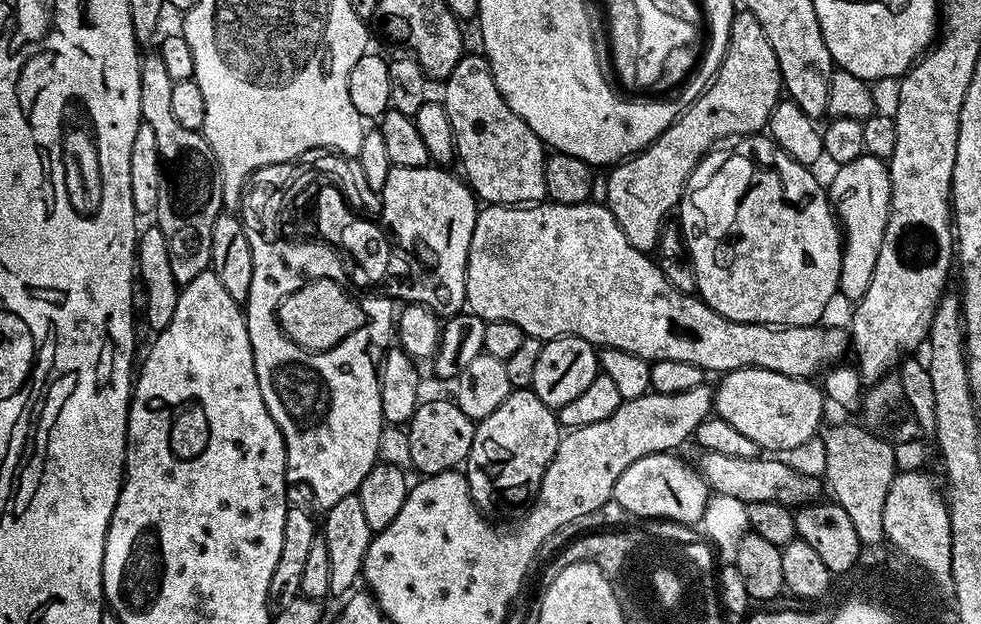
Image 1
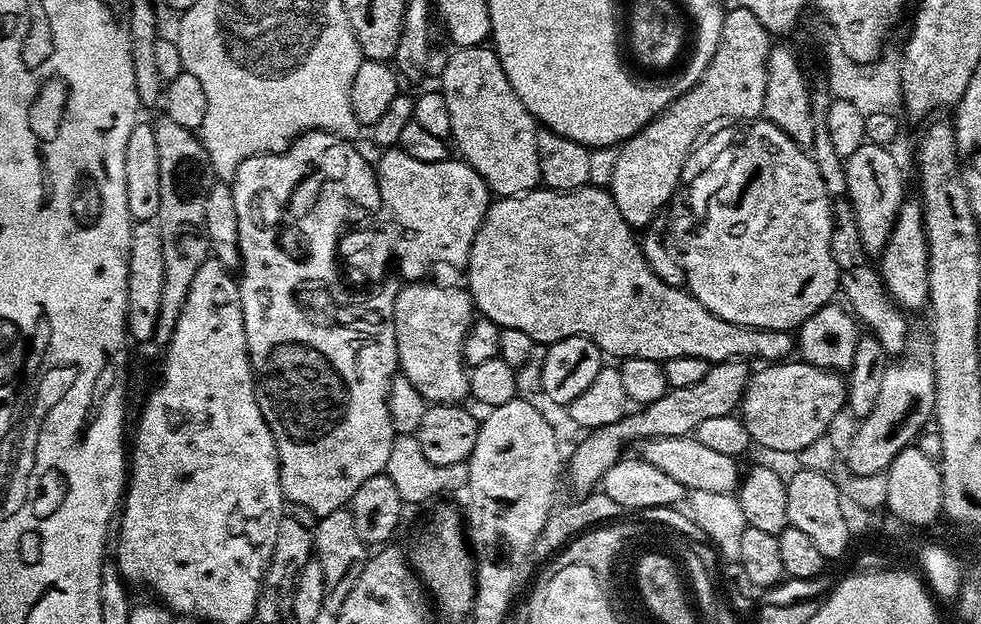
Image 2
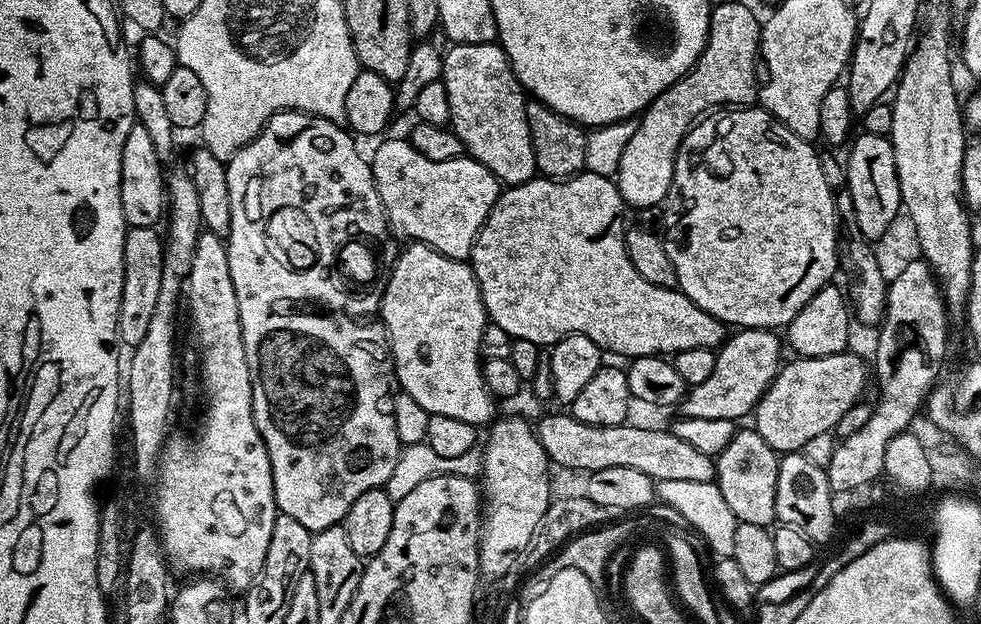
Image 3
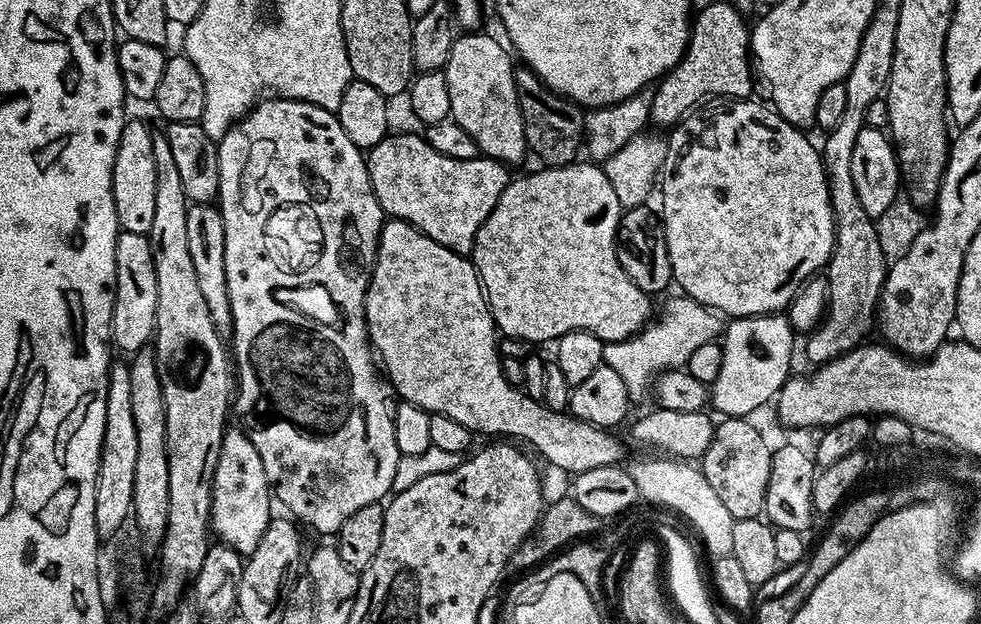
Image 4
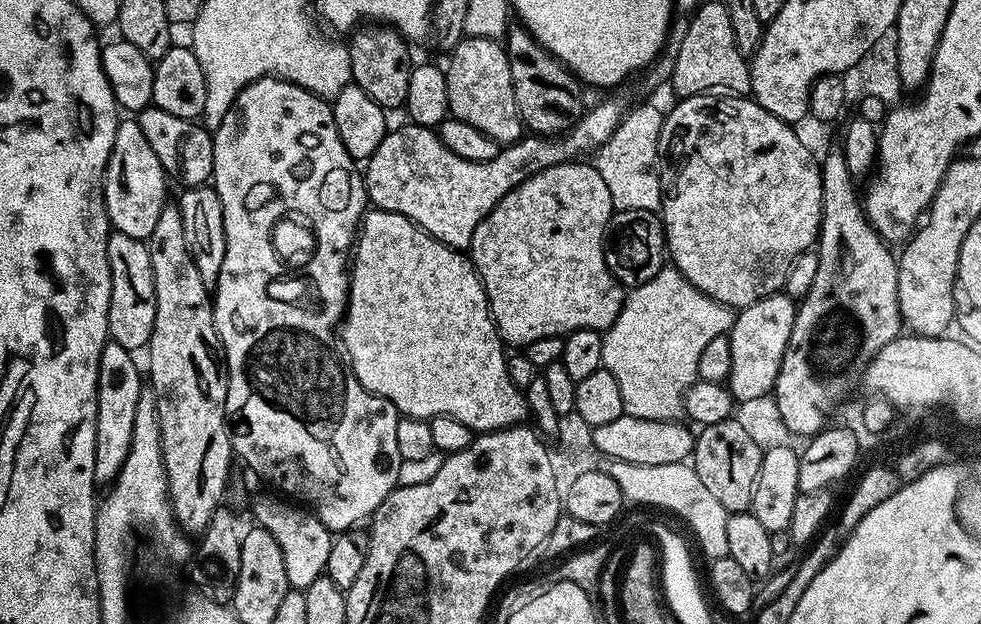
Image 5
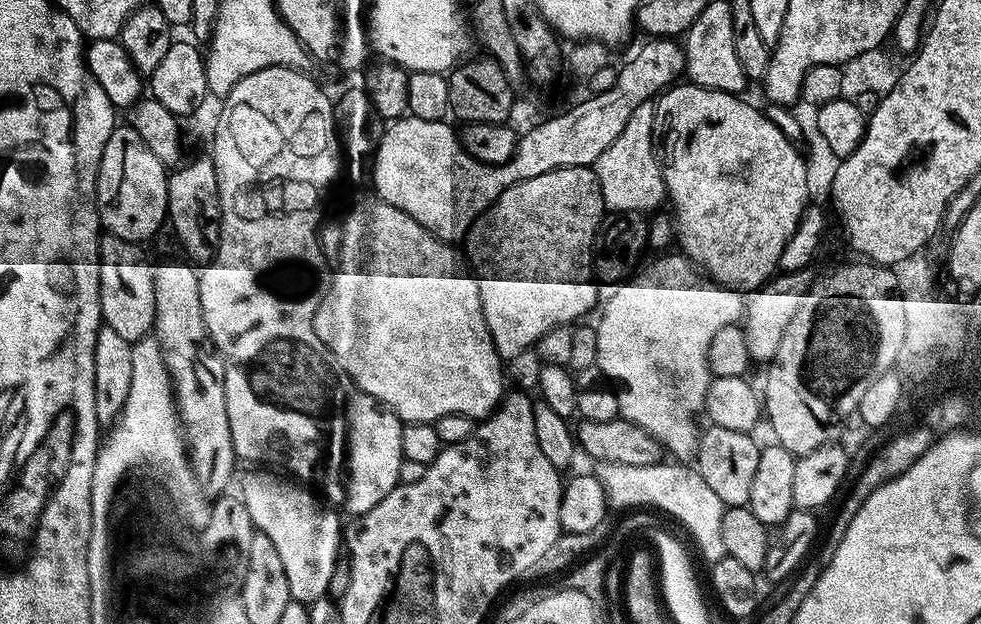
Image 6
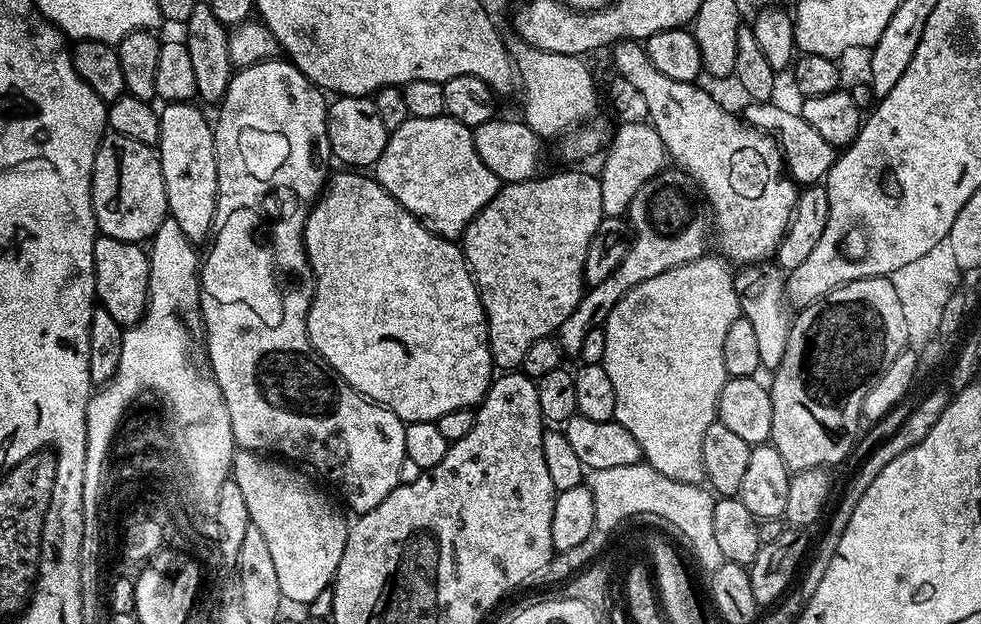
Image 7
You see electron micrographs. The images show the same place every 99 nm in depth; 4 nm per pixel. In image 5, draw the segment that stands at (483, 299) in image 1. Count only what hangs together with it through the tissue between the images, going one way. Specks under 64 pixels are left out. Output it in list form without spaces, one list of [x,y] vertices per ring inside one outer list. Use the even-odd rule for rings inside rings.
[[[569,162],[550,166],[538,174],[534,174],[530,179],[524,180],[474,230],[474,238],[470,249],[470,259],[476,265],[476,272],[480,275],[480,281],[484,283],[484,293],[488,296],[488,307],[492,309],[492,320],[496,323],[496,331],[500,333],[500,339],[505,345],[520,344],[527,346],[538,338],[550,338],[551,336],[565,337],[568,333],[579,328],[595,328],[597,330],[607,330],[609,326],[618,318],[626,299],[626,289],[624,285],[614,278],[614,274],[606,266],[604,257],[604,229],[608,226],[608,219],[612,216],[614,207],[611,202],[610,192],[606,188],[606,183],[602,176],[591,163]]]

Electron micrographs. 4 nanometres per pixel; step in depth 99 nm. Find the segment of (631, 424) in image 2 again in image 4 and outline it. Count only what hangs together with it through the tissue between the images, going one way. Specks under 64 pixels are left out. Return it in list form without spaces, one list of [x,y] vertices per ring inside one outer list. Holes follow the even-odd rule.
[[[784,314],[729,319],[722,332],[722,370],[710,386],[711,411],[724,418],[748,418],[763,404],[771,405],[793,371],[792,336],[792,323]]]

